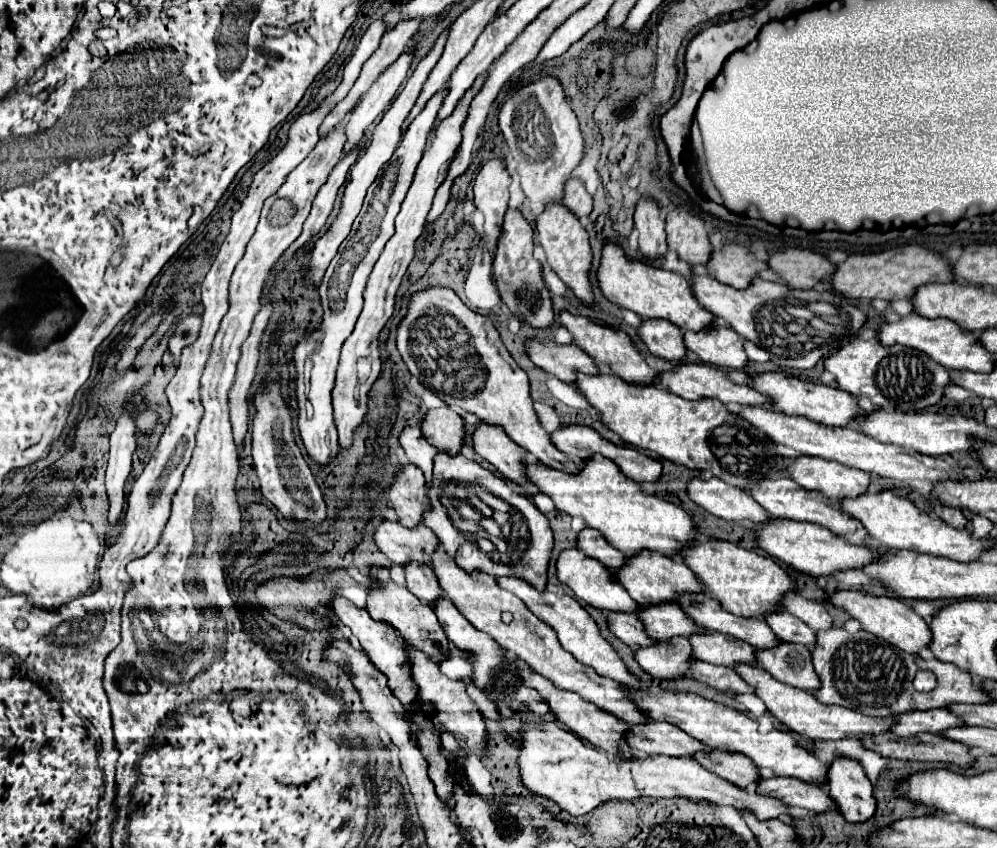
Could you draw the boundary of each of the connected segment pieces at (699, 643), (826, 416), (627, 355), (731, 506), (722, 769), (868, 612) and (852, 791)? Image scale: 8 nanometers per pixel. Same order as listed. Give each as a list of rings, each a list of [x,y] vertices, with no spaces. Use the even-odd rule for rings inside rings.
[[[704,632],[704,634],[692,634],[688,636],[688,642],[692,646],[692,656],[710,664],[720,666],[734,666],[736,662],[756,664],[752,646],[748,642],[742,642],[738,638],[732,638],[722,632]]]
[[[760,372],[760,374],[752,374],[748,376],[746,382],[750,388],[758,390],[760,394],[766,394],[770,398],[770,406],[778,412],[784,414],[798,414],[798,416],[806,416],[814,422],[822,422],[826,426],[846,426],[852,422],[854,416],[864,414],[862,408],[858,408],[856,398],[840,388],[830,388],[824,384],[812,384],[812,382],[804,382],[800,378],[792,378],[792,376],[784,376],[782,372]]]
[[[566,310],[560,312],[560,322],[568,328],[568,332],[574,336],[574,344],[582,350],[586,350],[586,354],[598,362],[604,362],[616,376],[620,376],[622,380],[628,382],[638,382],[638,384],[650,384],[656,376],[656,372],[642,360],[642,356],[638,354],[638,350],[632,346],[632,340],[626,332],[604,326],[604,324],[596,324],[590,318],[584,316],[576,316],[570,314]]]
[[[716,476],[690,478],[688,498],[724,520],[750,520],[752,524],[760,524],[770,518],[770,514],[744,490],[734,488]]]
[[[714,748],[706,754],[698,752],[690,758],[696,760],[706,770],[720,774],[720,778],[726,778],[728,782],[732,782],[734,786],[740,786],[740,788],[748,788],[756,782],[756,778],[760,778],[758,768],[744,754],[734,754],[734,752],[724,752],[724,750]]]
[[[840,590],[834,592],[828,602],[840,610],[844,610],[850,618],[858,620],[862,624],[862,630],[890,642],[892,646],[898,646],[904,652],[920,652],[930,642],[930,630],[928,624],[902,600],[888,598],[888,596],[872,596],[862,590]]]
[[[834,758],[828,768],[828,794],[848,822],[864,822],[876,810],[872,784],[854,758]]]

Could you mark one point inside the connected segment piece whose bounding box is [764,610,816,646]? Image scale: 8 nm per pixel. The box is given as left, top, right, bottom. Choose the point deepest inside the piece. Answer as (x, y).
(787, 627)

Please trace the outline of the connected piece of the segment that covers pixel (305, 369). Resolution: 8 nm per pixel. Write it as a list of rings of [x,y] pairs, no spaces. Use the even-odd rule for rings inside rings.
[[[442,88],[438,94],[434,94],[424,110],[412,120],[408,130],[402,136],[400,146],[396,148],[394,156],[384,164],[384,170],[380,170],[376,182],[368,188],[368,194],[364,198],[364,206],[360,214],[356,216],[350,234],[340,244],[338,254],[326,268],[326,274],[320,284],[320,296],[322,296],[322,308],[324,308],[324,320],[322,326],[306,336],[294,350],[294,362],[296,362],[296,402],[298,402],[298,430],[304,442],[304,448],[308,456],[312,456],[320,464],[330,464],[334,456],[338,454],[338,432],[334,422],[334,406],[332,406],[332,388],[336,380],[336,368],[340,360],[340,348],[344,340],[352,334],[354,324],[362,312],[362,294],[366,290],[368,276],[372,272],[372,266],[376,264],[376,258],[382,254],[386,242],[394,234],[394,218],[400,212],[400,206],[404,202],[404,194],[408,192],[414,170],[422,158],[422,152],[426,148],[426,138],[430,128],[434,126],[440,106],[446,98],[448,90]]]

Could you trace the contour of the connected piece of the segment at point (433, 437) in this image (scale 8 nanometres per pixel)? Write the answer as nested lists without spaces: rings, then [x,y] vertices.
[[[448,406],[430,408],[420,422],[420,430],[422,430],[424,440],[428,440],[438,450],[446,450],[450,454],[456,454],[462,446],[464,422]]]

